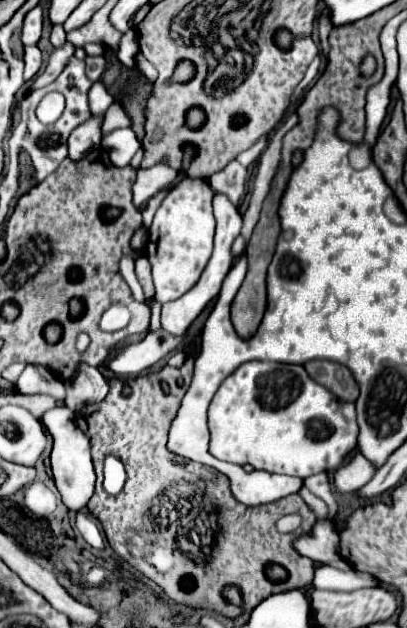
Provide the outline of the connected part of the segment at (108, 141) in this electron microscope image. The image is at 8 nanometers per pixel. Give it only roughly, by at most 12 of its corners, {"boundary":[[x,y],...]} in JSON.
{"boundary":[[132,129],[102,135],[102,147],[116,167],[126,167],[140,141]]}

